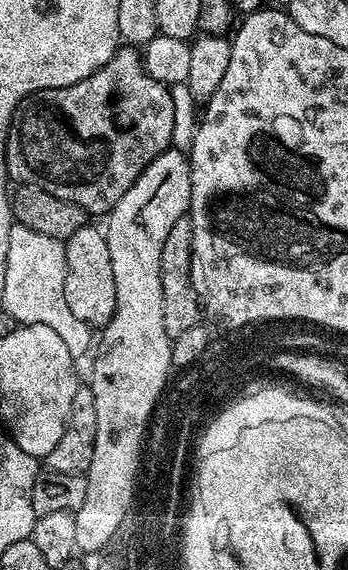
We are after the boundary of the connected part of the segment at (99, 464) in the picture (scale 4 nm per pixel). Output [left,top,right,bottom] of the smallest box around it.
[74,147,191,553]

